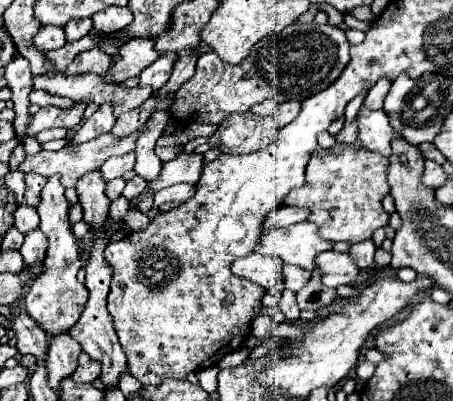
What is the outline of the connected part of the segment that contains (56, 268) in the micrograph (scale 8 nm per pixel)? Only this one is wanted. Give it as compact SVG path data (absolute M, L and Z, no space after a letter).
M49 177L43 193L41 203L37 207L37 213L41 217L39 229L49 239L47 257L43 261L43 271L33 279L29 293L25 297L25 309L27 313L37 321L37 325L45 333L63 333L67 331L81 315L81 309L87 301L87 287L77 281L77 271L81 267L79 249L77 249L77 237L71 231L69 221L69 203L65 199L65 189L61 183L57 183L57 177Z

